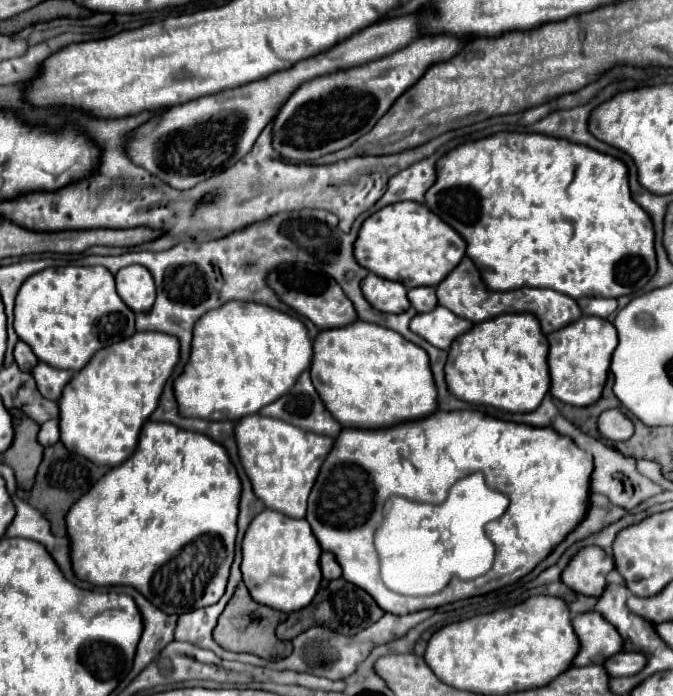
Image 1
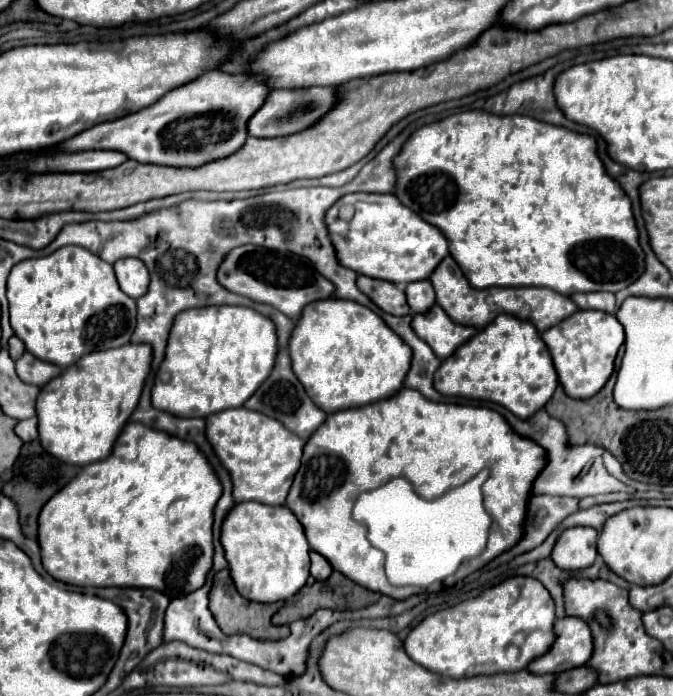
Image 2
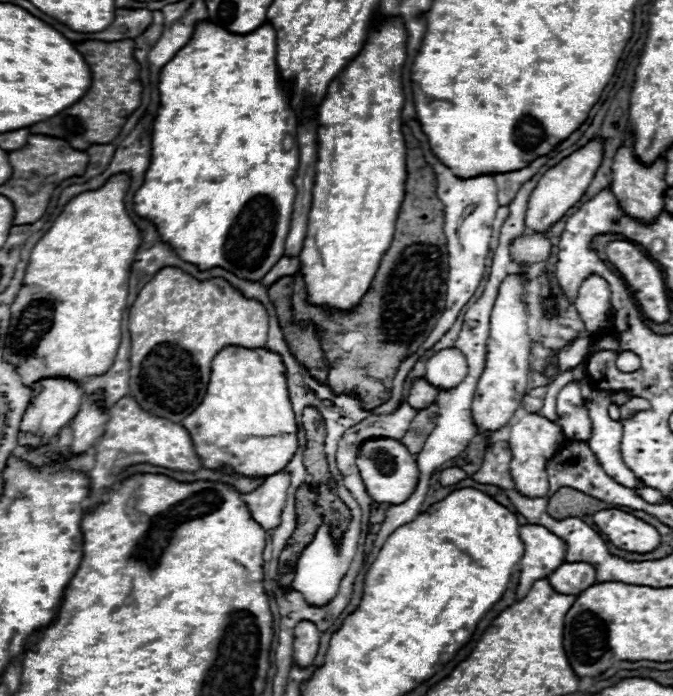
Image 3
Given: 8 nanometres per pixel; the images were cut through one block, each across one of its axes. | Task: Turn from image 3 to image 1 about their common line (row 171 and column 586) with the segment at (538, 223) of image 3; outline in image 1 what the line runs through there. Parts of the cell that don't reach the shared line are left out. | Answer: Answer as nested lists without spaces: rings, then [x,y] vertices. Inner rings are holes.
[[[588,546],[570,560],[562,572],[562,582],[578,594],[600,598],[606,588],[606,576],[612,570],[614,560],[602,548]]]

